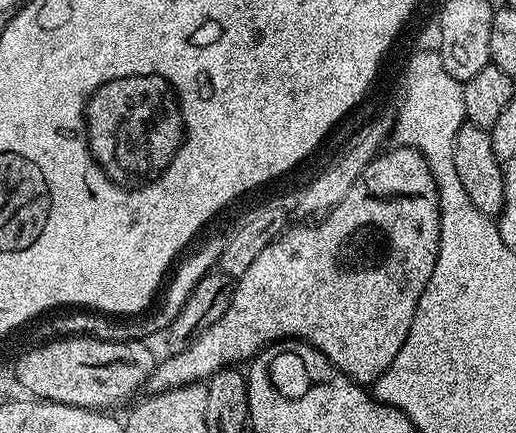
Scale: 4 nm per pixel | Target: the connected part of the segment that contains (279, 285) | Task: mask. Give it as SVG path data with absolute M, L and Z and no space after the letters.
M393 146L393 151L385 150L362 169L358 181L350 185L350 193L338 201L338 205L333 211L327 212L313 227L289 226L284 234L278 236L262 253L258 253L258 258L250 264L250 269L242 273L236 279L234 297L230 297L230 309L194 341L184 351L177 351L169 354L169 359L161 358L157 362L155 369L150 373L146 387L151 394L157 395L163 391L169 391L175 387L181 387L187 383L198 383L207 381L214 373L218 373L224 367L235 367L249 362L264 348L271 343L279 343L281 339L298 339L302 343L308 343L314 349L318 349L332 362L339 371L356 380L361 385L371 385L375 383L386 369L390 369L390 361L398 357L398 349L406 341L406 333L410 333L410 325L414 321L414 309L418 309L418 297L422 297L422 289L426 289L426 281L430 281L430 273L434 273L434 265L438 261L438 245L440 244L440 206L438 205L438 193L436 192L436 182L422 157L422 153L414 147Z

